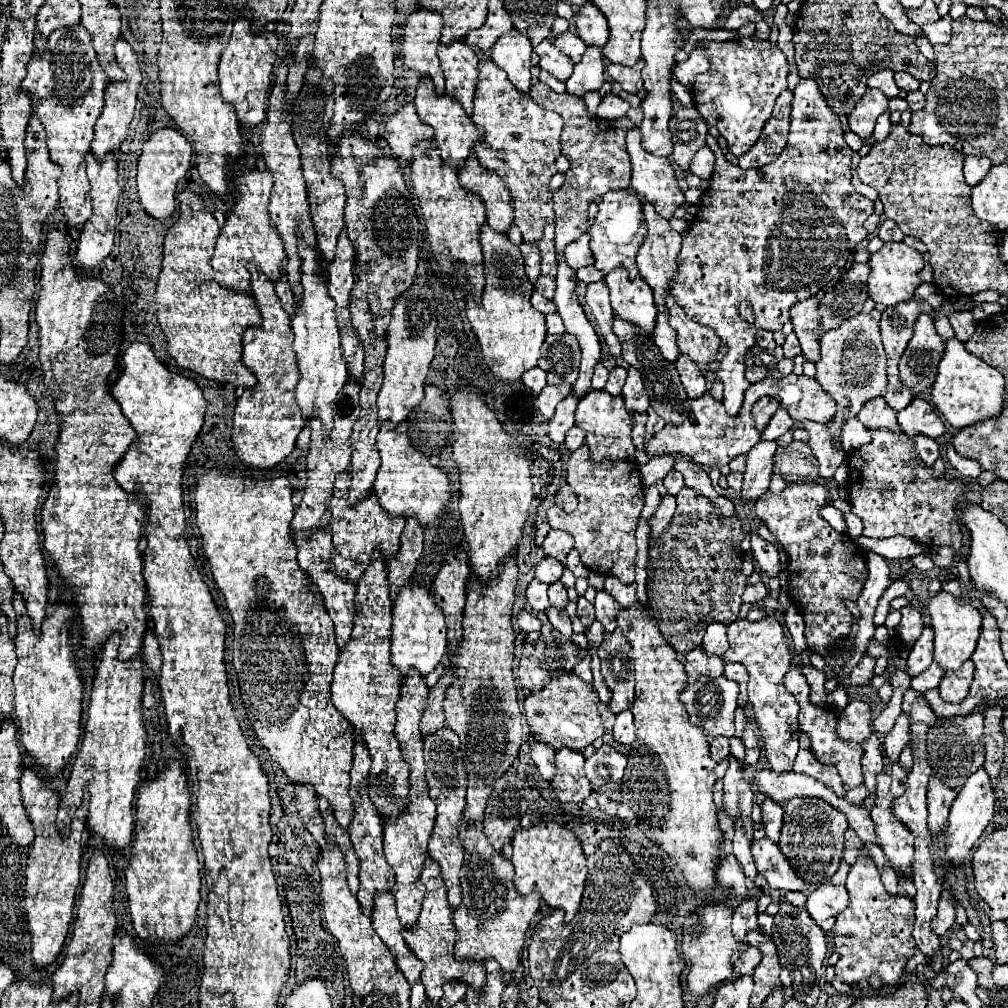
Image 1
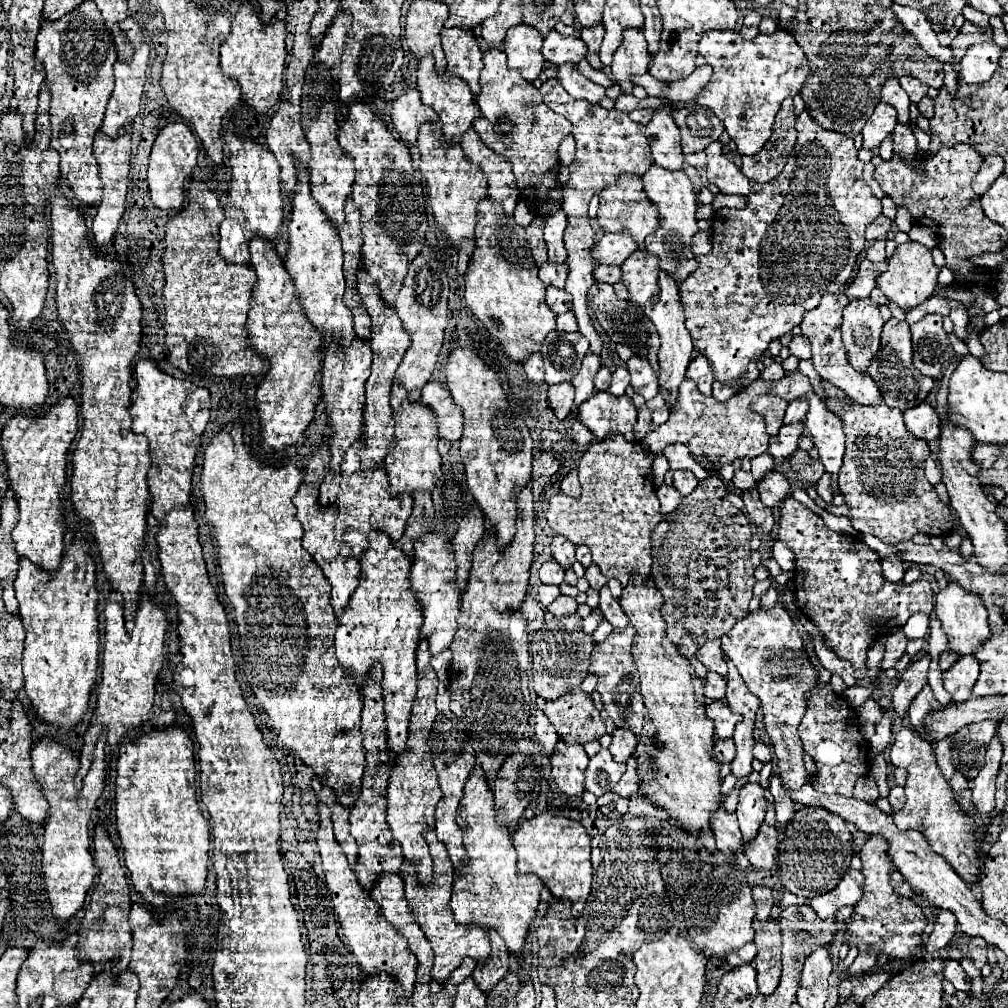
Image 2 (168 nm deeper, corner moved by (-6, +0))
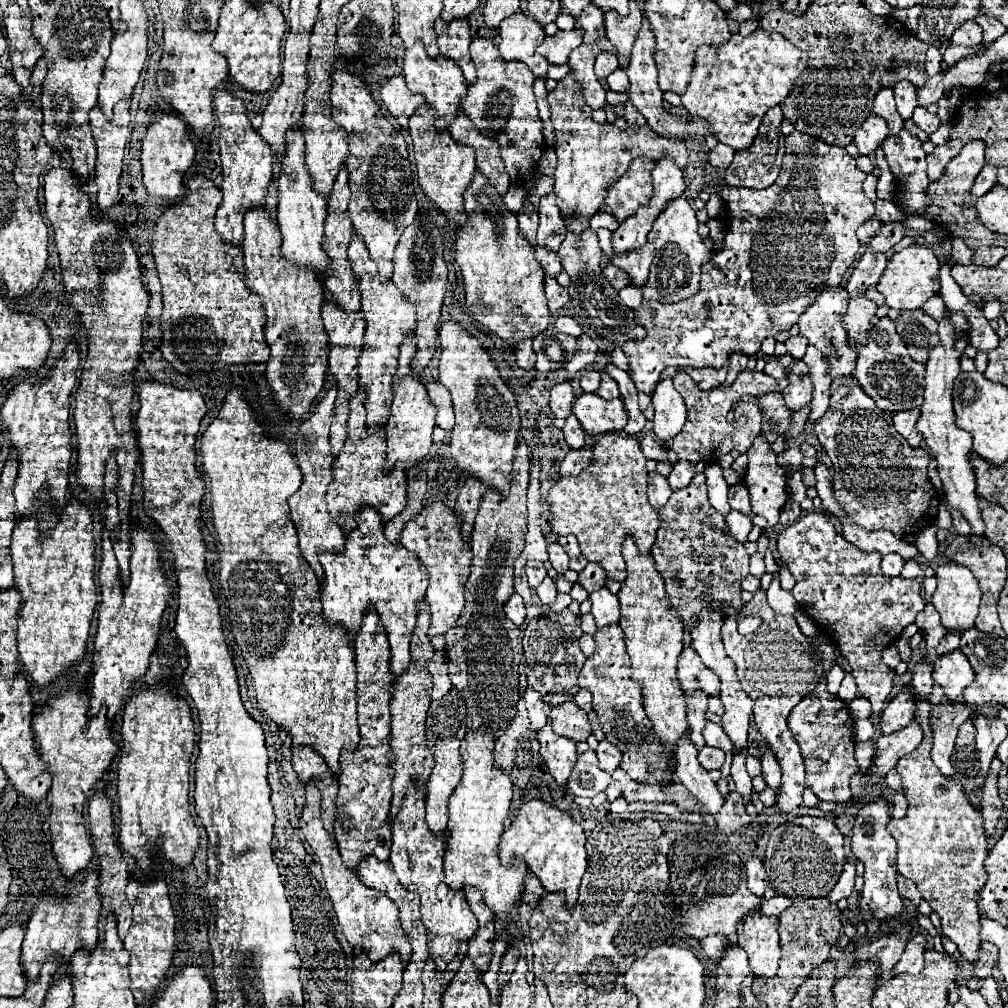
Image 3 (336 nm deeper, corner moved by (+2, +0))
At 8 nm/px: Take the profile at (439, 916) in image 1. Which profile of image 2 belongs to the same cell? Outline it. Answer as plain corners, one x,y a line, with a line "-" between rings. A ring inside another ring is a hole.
433,831
427,835
427,845
429,845
433,865
435,865
431,883
419,885
413,869
405,863
403,863
401,873
403,873
403,881
405,881
405,897
407,897
409,907
413,911
415,923
421,927
421,931
425,933
427,941
431,943
431,947
435,951
435,963
433,963
433,969
431,969
431,977
437,983
443,983
451,975
451,971
457,969
463,963
465,957
471,957
477,963
485,963
491,955
491,945
489,945
489,937
483,929
457,925
453,921
453,913
449,909
449,897
451,897
451,887
453,887
453,863
449,861
445,845
441,845
441,841
437,841

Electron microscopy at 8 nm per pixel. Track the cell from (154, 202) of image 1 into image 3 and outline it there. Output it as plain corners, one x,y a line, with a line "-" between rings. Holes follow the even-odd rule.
165,115
159,121
147,127
147,135
141,143
141,165
143,165
143,183
151,195
157,197
179,197
185,193
183,175
195,159
195,145
189,137
187,125
175,115

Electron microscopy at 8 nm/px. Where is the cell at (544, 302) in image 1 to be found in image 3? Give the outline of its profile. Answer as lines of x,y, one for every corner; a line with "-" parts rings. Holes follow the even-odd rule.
553,277
545,279
545,293
547,293
547,301
549,301
549,309
551,311
561,309
569,301
567,289
563,289

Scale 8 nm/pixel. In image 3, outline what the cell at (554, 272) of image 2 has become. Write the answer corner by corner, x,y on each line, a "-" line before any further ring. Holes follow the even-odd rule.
535,247
535,251
537,251
537,261
541,263
541,267
545,269
545,273
547,275
551,275
551,277
555,277
563,267
561,267
561,259
559,259
559,255
555,253
555,251
549,251
549,249
545,249
545,247

